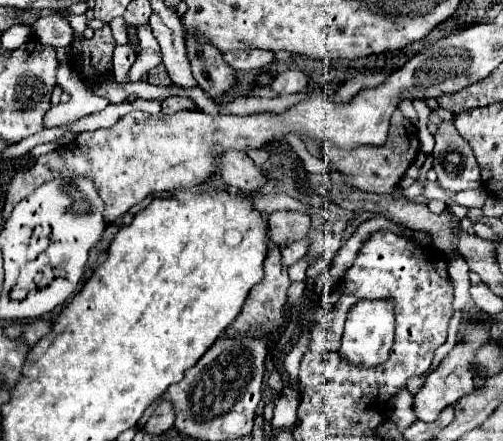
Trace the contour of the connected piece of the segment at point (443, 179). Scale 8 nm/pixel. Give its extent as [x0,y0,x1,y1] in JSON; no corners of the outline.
[432,122,480,192]

